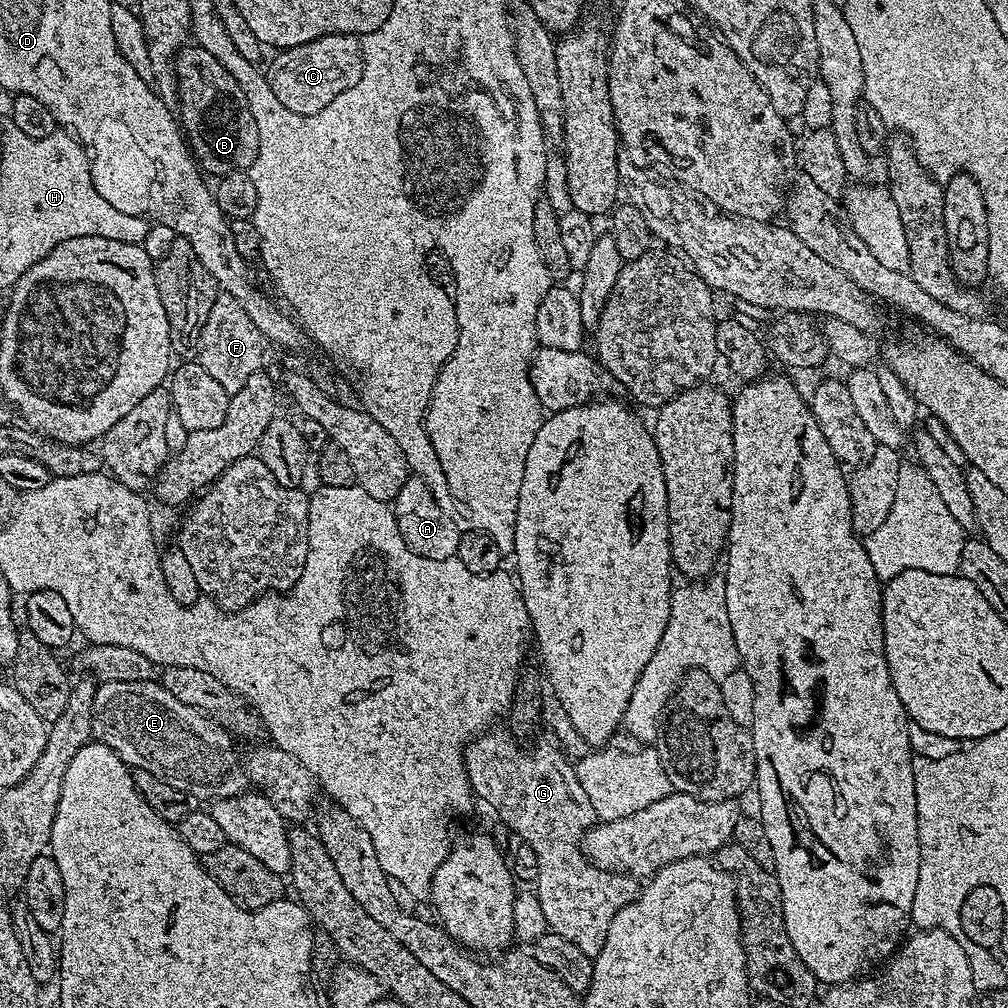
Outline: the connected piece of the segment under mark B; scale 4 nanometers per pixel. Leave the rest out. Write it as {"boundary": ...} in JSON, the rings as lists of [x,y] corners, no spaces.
{"boundary":[[[192,42],[176,55],[176,81],[178,123],[201,169],[212,178],[251,169],[254,158],[258,158],[258,126],[242,86],[234,82],[234,74],[210,50]]]}

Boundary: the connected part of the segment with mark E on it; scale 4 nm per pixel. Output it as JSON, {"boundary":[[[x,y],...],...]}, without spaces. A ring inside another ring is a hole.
{"boundary":[[[156,680],[142,682],[103,682],[97,687],[92,707],[92,737],[101,744],[110,746],[118,758],[133,770],[146,770],[162,782],[170,782],[174,790],[182,790],[189,797],[206,802],[237,796],[249,787],[245,761],[236,753],[237,741],[218,722],[214,722],[202,710],[178,702],[170,690]]]}

